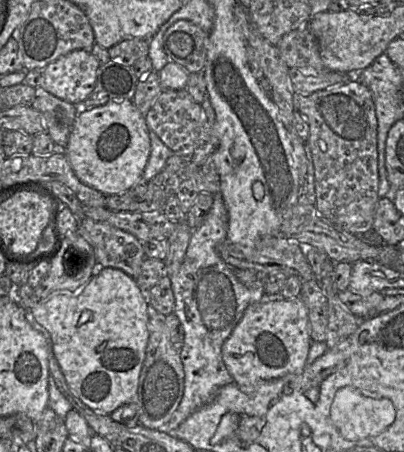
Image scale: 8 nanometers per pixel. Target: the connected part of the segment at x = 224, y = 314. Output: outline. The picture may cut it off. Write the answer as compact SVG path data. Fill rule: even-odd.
M221 193L212 195L212 207L203 223L192 229L179 270L169 276L175 297L173 312L184 330L184 341L180 349L184 392L169 422L159 428L164 433L177 429L194 411L208 403L221 387L234 382L222 359L222 345L242 318L245 309L268 297L263 285L244 284L237 278L235 269L218 255L217 245L227 239L228 212Z

